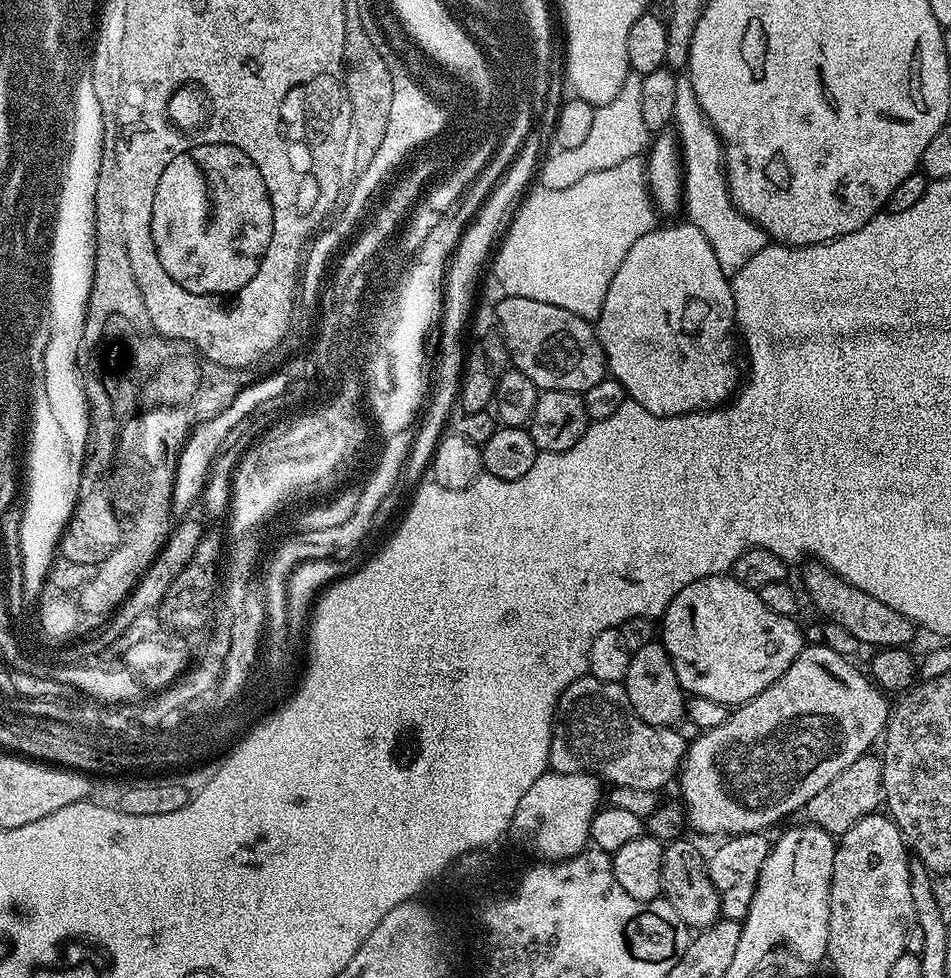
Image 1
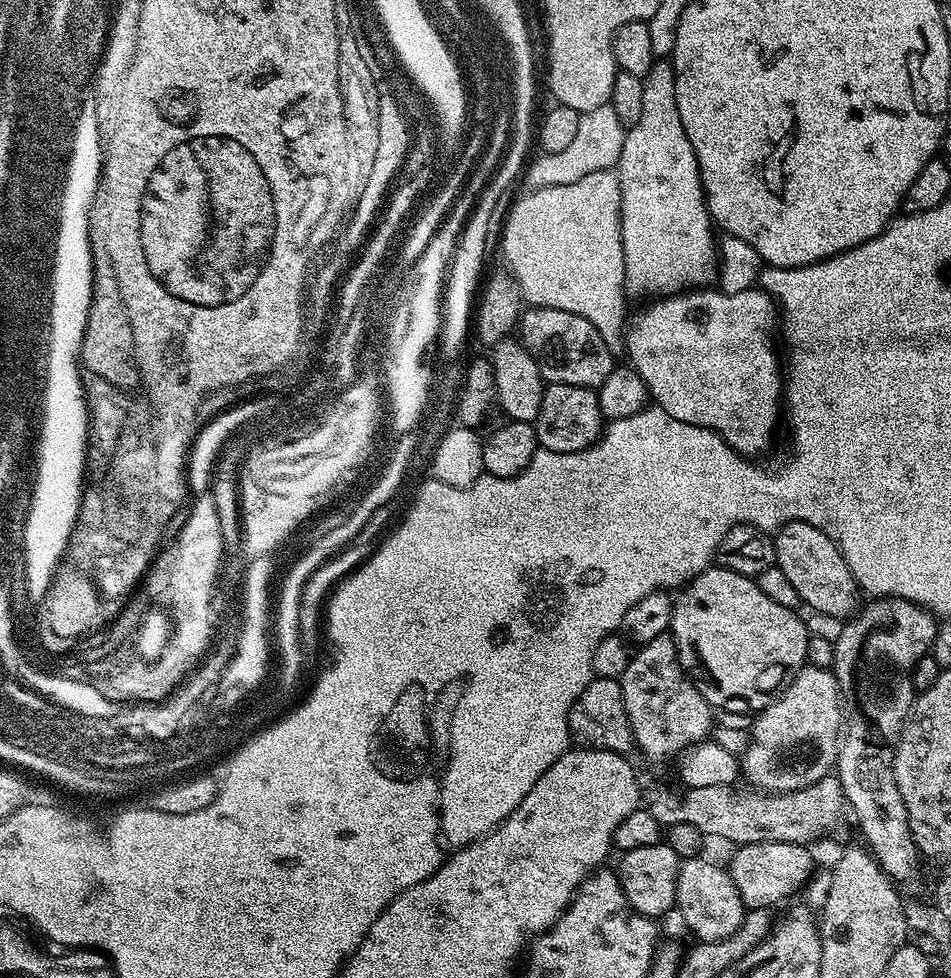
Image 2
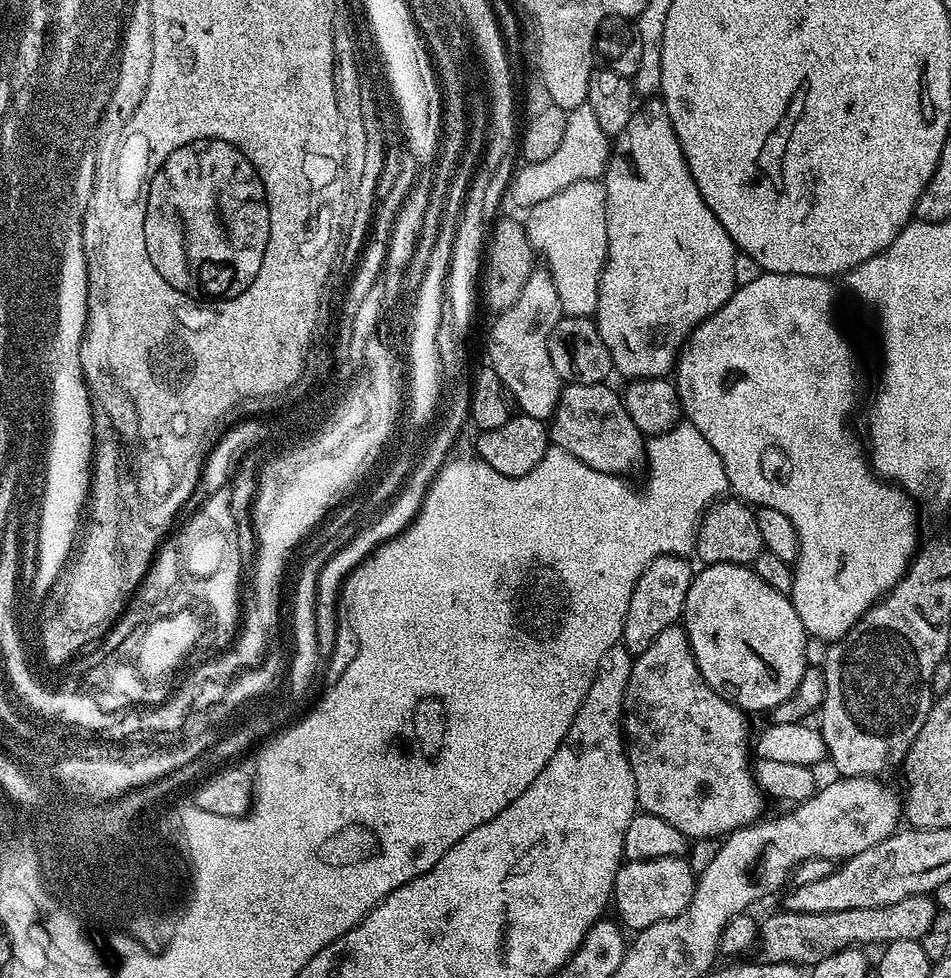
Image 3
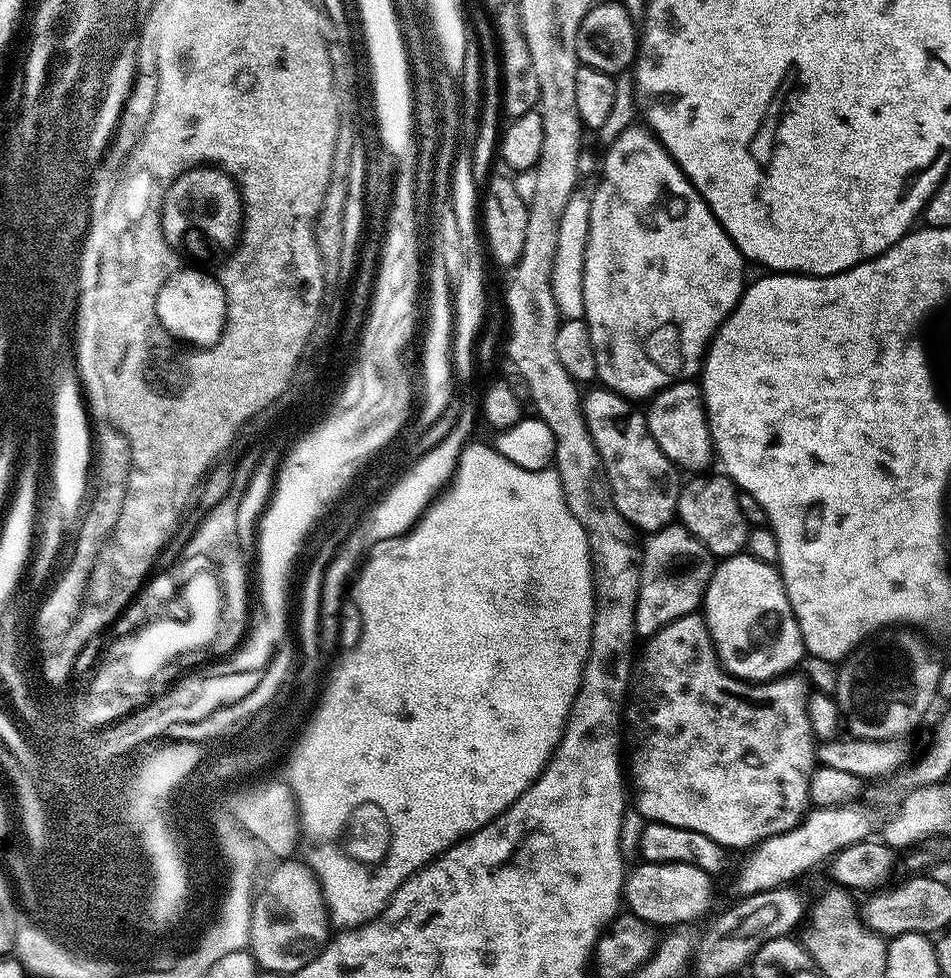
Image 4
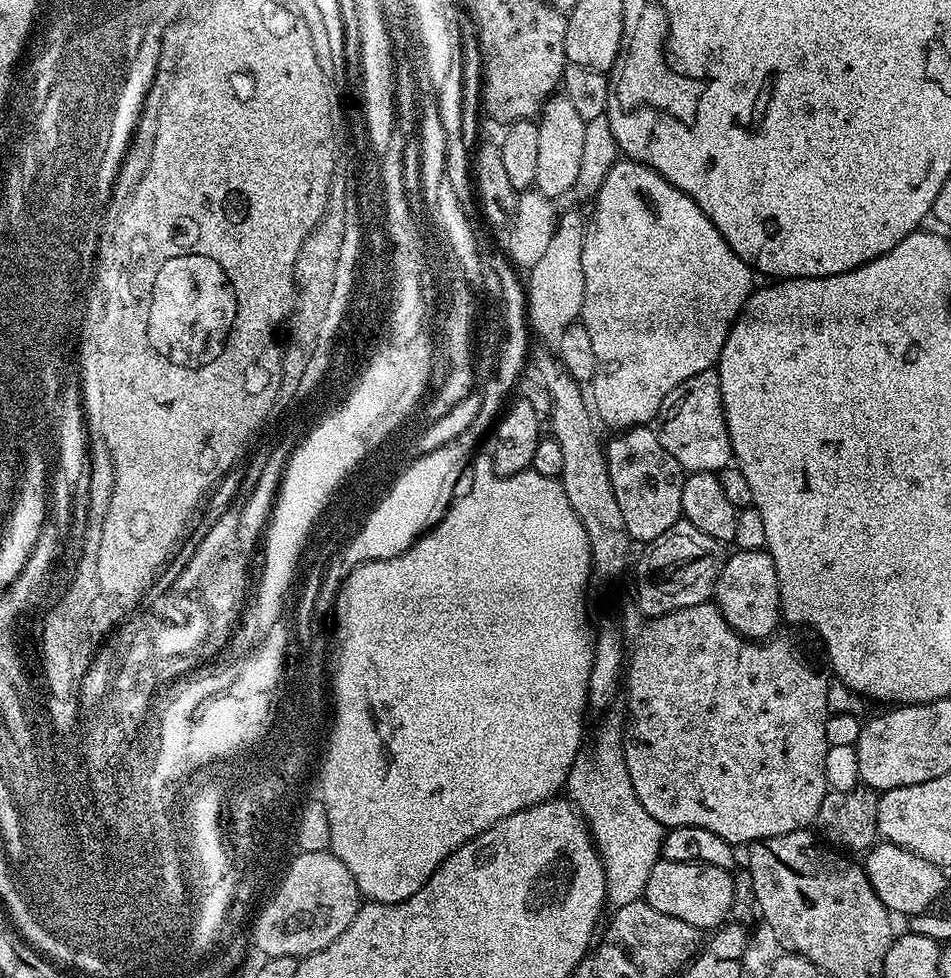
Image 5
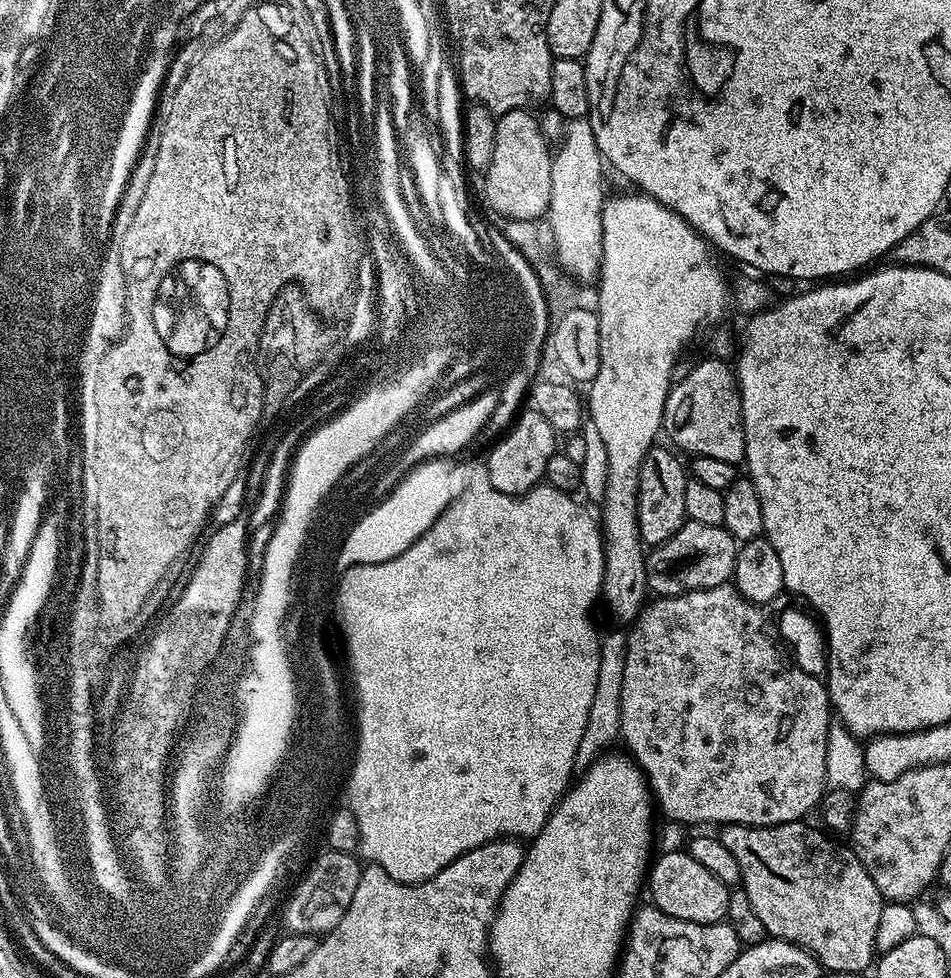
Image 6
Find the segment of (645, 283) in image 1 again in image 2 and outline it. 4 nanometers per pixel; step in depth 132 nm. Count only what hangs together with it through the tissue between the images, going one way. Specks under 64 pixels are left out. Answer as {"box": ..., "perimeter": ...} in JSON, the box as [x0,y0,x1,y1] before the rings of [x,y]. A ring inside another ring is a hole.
{"box":[626,286,782,458],"perimeter":[[[753,286],[742,290],[742,294],[726,294],[719,290],[692,290],[687,294],[676,294],[671,298],[660,298],[657,304],[652,304],[632,324],[632,329],[626,332],[626,356],[629,356],[631,367],[646,382],[649,397],[654,401],[655,407],[660,408],[670,418],[678,418],[678,422],[690,422],[694,426],[702,426],[711,432],[717,432],[723,440],[736,452],[745,458],[753,458],[759,452],[768,448],[772,435],[776,432],[776,423],[780,420],[782,412],[782,360],[776,357],[776,344],[772,341],[772,331],[778,328],[778,305],[763,288]]]}

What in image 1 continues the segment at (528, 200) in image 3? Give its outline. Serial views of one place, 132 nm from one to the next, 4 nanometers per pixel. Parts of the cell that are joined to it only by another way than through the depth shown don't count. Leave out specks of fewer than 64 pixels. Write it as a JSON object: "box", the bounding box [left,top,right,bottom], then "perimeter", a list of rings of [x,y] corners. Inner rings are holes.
{"box":[539,74,650,190],"perimeter":[[[630,74],[626,82],[622,82],[622,90],[618,90],[618,94],[614,94],[610,102],[596,108],[594,123],[590,125],[590,130],[580,145],[552,150],[552,153],[549,151],[539,161],[539,187],[546,190],[566,190],[566,186],[574,186],[574,182],[586,178],[586,174],[610,170],[610,166],[618,166],[618,162],[626,162],[626,158],[641,155],[649,144],[650,133],[646,118],[642,116],[642,79],[639,75]]]}

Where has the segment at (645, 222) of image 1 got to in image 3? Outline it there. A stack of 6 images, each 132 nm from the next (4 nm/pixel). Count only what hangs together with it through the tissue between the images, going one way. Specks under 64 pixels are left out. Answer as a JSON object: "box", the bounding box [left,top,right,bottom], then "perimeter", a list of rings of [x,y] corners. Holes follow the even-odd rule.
{"box":[526,180,608,317],"perimeter":[[[583,180],[558,190],[554,198],[538,202],[526,220],[528,237],[534,246],[544,251],[543,263],[558,286],[564,316],[595,317],[600,293],[600,279],[608,260],[606,230],[606,190],[600,180]]]}

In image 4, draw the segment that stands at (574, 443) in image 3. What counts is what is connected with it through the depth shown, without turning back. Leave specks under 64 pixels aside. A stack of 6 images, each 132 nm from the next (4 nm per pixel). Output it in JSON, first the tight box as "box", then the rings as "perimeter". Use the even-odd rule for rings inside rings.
{"box":[583,386,681,534],"perimeter":[[[596,386],[589,396],[587,393],[583,397],[583,401],[586,426],[606,466],[606,478],[610,478],[610,490],[614,494],[618,514],[644,534],[657,532],[673,523],[677,519],[681,473],[672,460],[662,454],[662,446],[654,442],[648,429],[647,415],[641,409],[639,412],[633,401],[603,386]]]}

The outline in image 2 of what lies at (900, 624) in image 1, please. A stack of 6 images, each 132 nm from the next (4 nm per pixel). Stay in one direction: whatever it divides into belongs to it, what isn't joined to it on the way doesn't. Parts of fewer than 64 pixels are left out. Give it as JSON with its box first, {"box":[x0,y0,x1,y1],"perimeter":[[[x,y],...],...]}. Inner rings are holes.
{"box":[772,520,858,618],"perimeter":[[[787,520],[782,527],[775,529],[772,545],[776,555],[775,564],[786,573],[805,605],[809,604],[824,616],[848,618],[857,611],[858,585],[844,560],[844,553],[825,529],[817,528],[809,520]]]}

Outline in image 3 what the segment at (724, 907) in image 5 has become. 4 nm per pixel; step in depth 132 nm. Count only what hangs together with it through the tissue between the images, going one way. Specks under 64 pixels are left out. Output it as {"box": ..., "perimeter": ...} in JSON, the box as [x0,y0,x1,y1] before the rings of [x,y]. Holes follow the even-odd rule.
{"box":[612,856,697,930],"perimeter":[[[679,856],[629,860],[621,863],[612,887],[614,912],[619,923],[628,930],[639,930],[654,926],[666,918],[674,918],[690,906],[690,898],[696,889],[697,873]]]}

